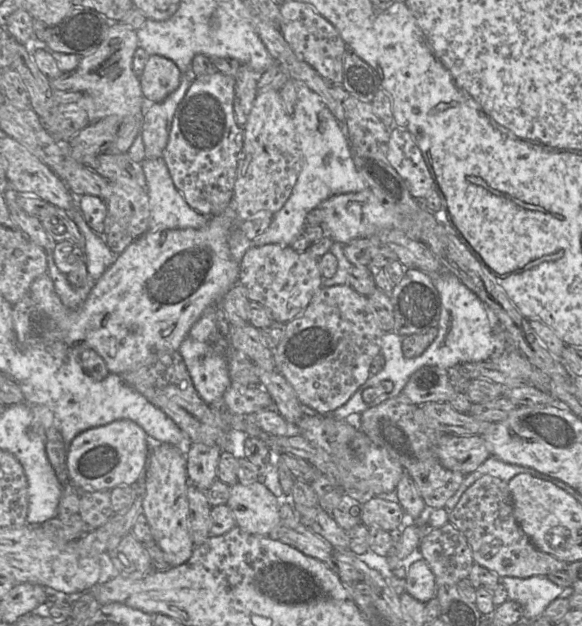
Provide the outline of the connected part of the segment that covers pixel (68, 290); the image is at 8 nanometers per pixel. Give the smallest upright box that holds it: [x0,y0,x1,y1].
[45,249,95,309]

